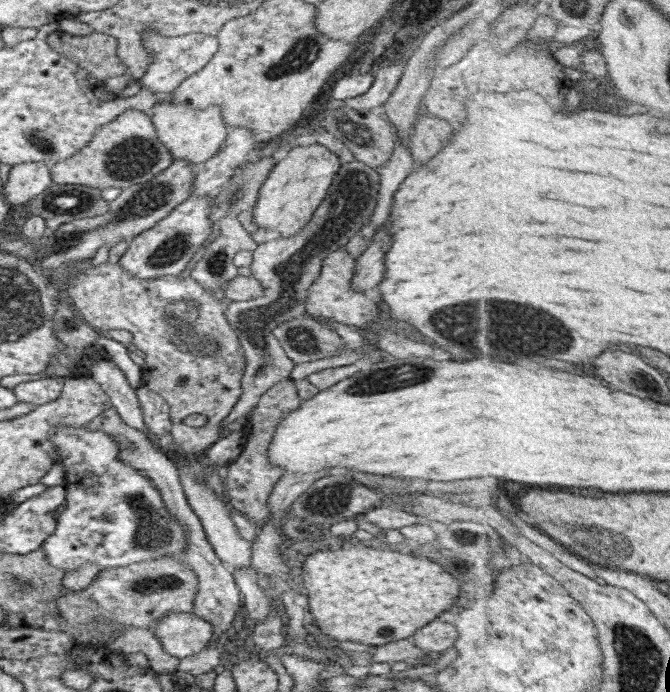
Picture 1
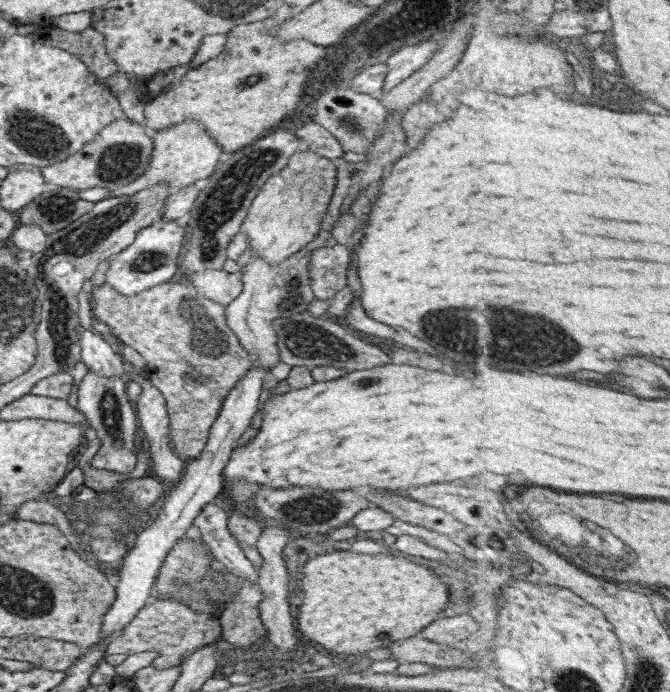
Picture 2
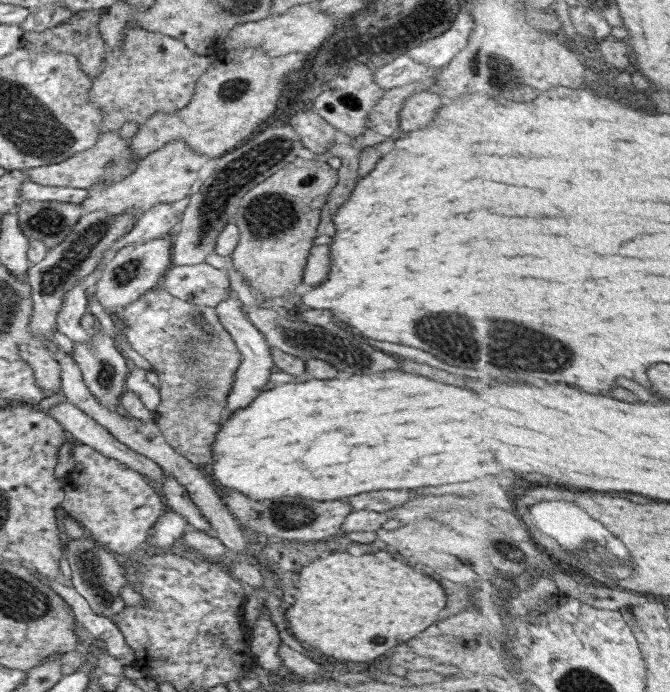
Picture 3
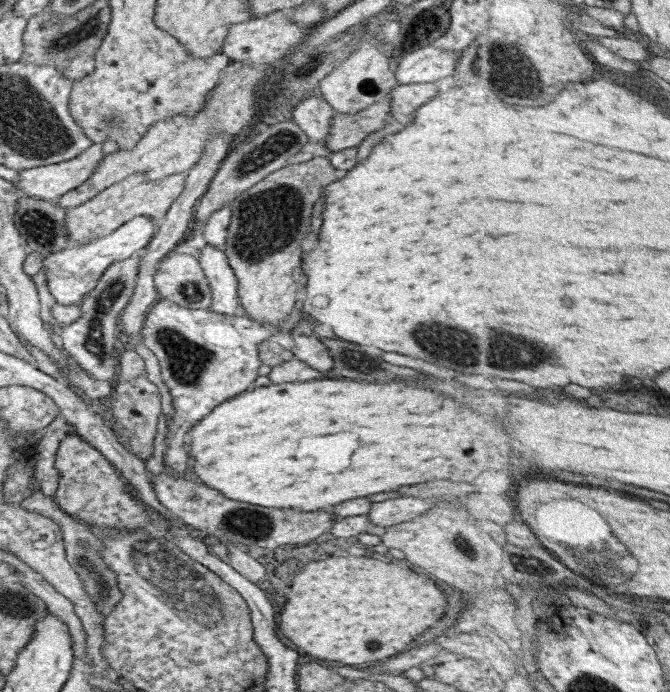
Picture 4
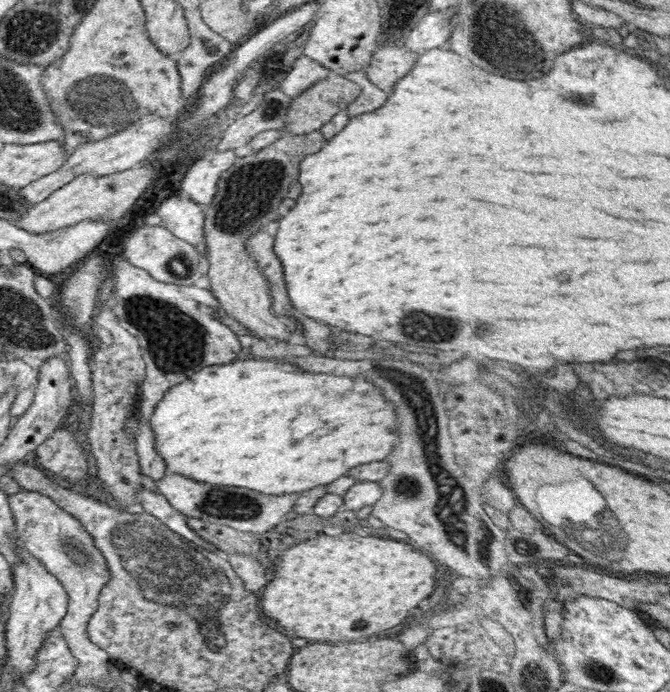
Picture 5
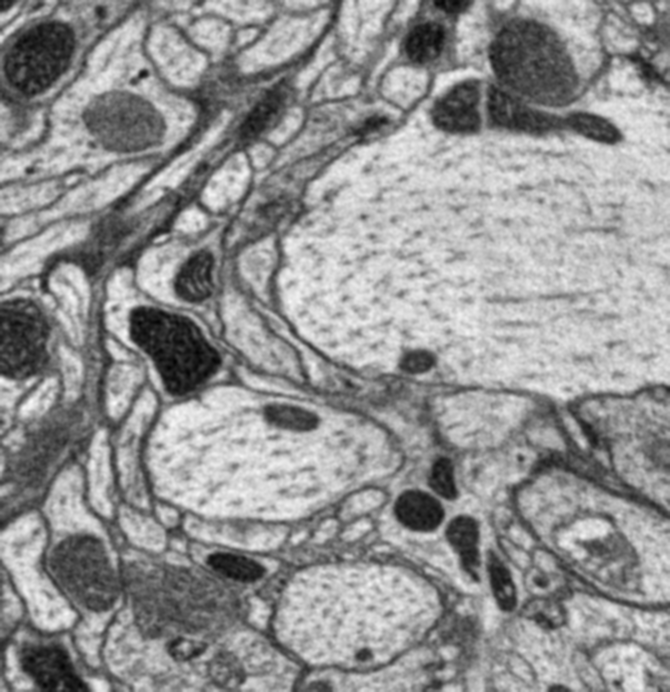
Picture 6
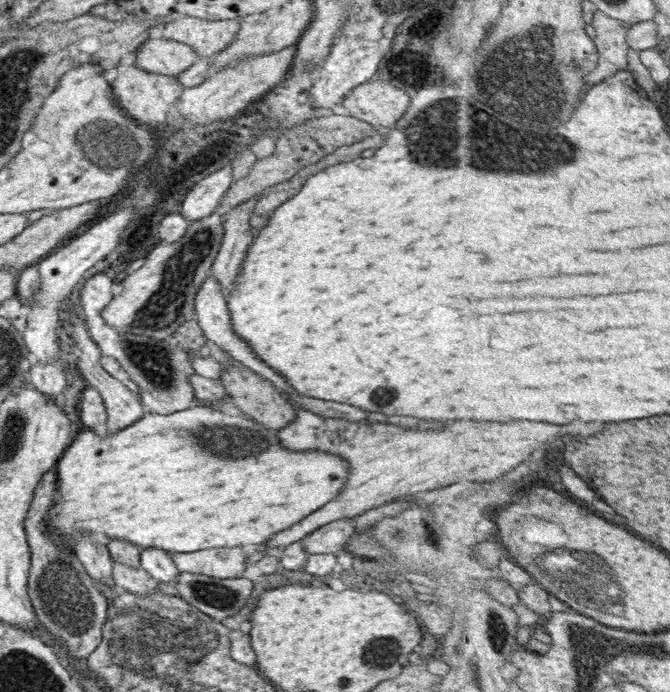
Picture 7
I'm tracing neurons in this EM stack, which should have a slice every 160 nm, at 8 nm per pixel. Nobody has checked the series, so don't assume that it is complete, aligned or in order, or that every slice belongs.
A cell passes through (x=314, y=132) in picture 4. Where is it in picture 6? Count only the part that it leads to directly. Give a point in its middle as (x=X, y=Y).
(x=337, y=83)

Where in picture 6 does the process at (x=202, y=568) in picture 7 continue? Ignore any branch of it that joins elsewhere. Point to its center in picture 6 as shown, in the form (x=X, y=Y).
(x=251, y=538)

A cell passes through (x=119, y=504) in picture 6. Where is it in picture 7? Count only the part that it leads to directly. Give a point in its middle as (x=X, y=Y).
(x=135, y=580)

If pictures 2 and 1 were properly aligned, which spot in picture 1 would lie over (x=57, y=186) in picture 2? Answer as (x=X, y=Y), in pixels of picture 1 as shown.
(x=57, y=186)

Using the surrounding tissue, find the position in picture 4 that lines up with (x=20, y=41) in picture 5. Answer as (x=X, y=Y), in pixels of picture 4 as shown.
(x=37, y=61)

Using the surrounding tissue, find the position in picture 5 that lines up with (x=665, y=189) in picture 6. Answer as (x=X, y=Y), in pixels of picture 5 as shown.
(x=649, y=161)

